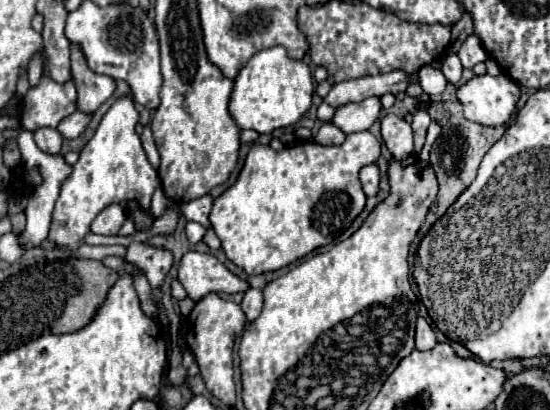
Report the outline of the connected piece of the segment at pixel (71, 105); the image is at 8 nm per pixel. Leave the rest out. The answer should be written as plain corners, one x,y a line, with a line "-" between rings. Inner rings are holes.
43,76
37,88
29,88
23,98
21,126
27,130
37,130
41,126
59,126
63,118
77,110
77,90
63,88
55,80

